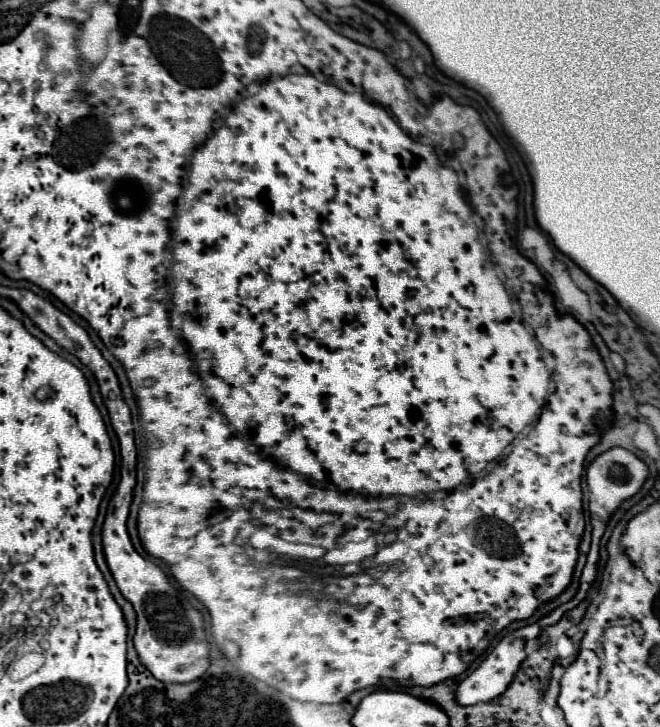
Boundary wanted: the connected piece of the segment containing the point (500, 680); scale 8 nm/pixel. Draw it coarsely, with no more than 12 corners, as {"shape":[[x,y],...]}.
{"shape":[[589,584],[547,616],[507,634],[455,690],[461,706],[489,702],[525,660],[523,642],[557,624]]}

